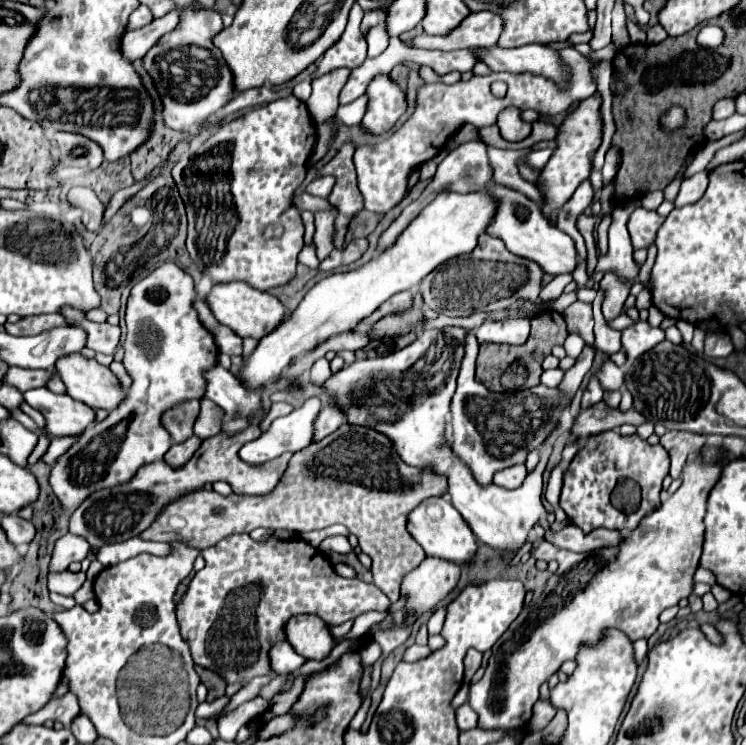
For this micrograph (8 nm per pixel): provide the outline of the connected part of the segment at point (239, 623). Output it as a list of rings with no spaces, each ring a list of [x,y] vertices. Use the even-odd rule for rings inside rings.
[[[246,533],[230,535],[222,539],[216,547],[204,549],[202,557],[206,561],[204,569],[196,573],[192,585],[176,605],[180,635],[188,643],[194,663],[204,669],[218,671],[230,685],[240,683],[242,687],[246,687],[254,677],[264,677],[264,675],[270,677],[270,683],[264,685],[258,693],[258,697],[266,701],[270,701],[276,693],[282,693],[282,689],[290,679],[290,673],[282,675],[270,667],[268,651],[274,643],[286,641],[286,623],[294,615],[312,613],[318,615],[326,625],[342,625],[344,621],[356,619],[362,613],[368,611],[386,613],[390,609],[390,599],[374,583],[340,577],[334,571],[332,563],[324,559],[324,555],[320,555],[318,549],[314,549],[310,543],[302,539],[254,541]]]

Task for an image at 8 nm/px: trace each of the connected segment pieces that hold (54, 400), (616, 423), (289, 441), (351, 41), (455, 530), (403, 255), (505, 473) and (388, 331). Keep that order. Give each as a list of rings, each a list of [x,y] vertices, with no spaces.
[[[44,387],[26,391],[24,399],[46,417],[46,431],[54,437],[74,437],[96,423],[96,411],[70,395],[56,395]]]
[[[604,401],[592,405],[590,409],[582,411],[576,421],[574,421],[574,427],[572,427],[572,433],[576,439],[584,439],[584,437],[590,437],[590,435],[598,435],[602,431],[610,431],[610,429],[616,429],[624,423],[630,423],[630,425],[642,425],[646,423],[648,419],[644,415],[640,415],[636,409],[628,409],[628,411],[622,411],[622,409],[612,409],[608,407]]]
[[[310,397],[304,401],[302,407],[294,409],[290,415],[286,417],[280,417],[280,419],[274,419],[272,425],[254,441],[248,441],[242,449],[240,449],[240,459],[250,463],[250,465],[262,465],[266,461],[272,461],[276,457],[280,457],[282,453],[290,451],[290,453],[296,453],[296,451],[302,451],[304,447],[308,447],[312,443],[312,437],[314,437],[314,421],[318,417],[322,409],[322,403],[320,403],[320,397]]]
[[[354,3],[352,9],[350,9],[350,19],[348,19],[346,31],[322,55],[322,61],[320,61],[318,69],[312,73],[312,77],[320,77],[320,75],[324,75],[324,73],[328,73],[332,69],[338,69],[338,67],[354,69],[354,67],[362,65],[362,57],[366,53],[366,41],[360,35],[360,24],[363,16],[364,11],[359,7],[358,3]]]
[[[430,497],[430,501],[424,501],[422,505],[418,505],[408,515],[408,531],[422,545],[422,549],[428,557],[438,557],[444,561],[468,565],[468,563],[472,563],[472,559],[478,551],[476,537],[470,531],[468,523],[454,509],[454,505],[444,497]]]
[[[472,191],[472,193],[440,193],[398,237],[396,245],[386,249],[382,255],[366,263],[364,267],[348,273],[338,273],[316,283],[298,309],[282,321],[276,333],[260,339],[256,351],[244,361],[242,377],[246,377],[244,387],[258,389],[268,381],[274,381],[282,369],[300,353],[312,351],[316,345],[326,341],[332,335],[354,329],[364,317],[368,317],[380,303],[392,297],[398,291],[418,287],[420,281],[434,271],[440,263],[470,253],[478,237],[486,233],[494,221],[498,199],[490,191]]]
[[[514,465],[512,469],[502,469],[496,473],[494,483],[498,487],[520,487],[526,479],[526,467],[524,465]]]
[[[416,293],[410,309],[402,313],[390,313],[382,317],[376,325],[372,325],[370,339],[382,339],[386,335],[406,335],[410,331],[422,331],[422,323],[424,323],[422,305],[424,305],[424,299],[420,293]]]

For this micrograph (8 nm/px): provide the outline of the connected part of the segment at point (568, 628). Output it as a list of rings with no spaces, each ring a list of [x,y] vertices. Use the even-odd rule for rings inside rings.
[[[698,451],[686,461],[686,467],[682,471],[682,487],[666,503],[662,503],[660,509],[646,515],[636,531],[632,531],[622,545],[618,545],[616,549],[598,549],[596,553],[572,553],[560,549],[560,555],[556,559],[560,563],[558,573],[550,577],[544,593],[534,603],[530,603],[530,609],[522,609],[508,631],[494,643],[484,677],[478,683],[470,685],[470,707],[478,713],[480,729],[512,729],[516,725],[524,725],[524,721],[532,717],[532,709],[540,699],[542,683],[548,681],[550,675],[554,675],[558,669],[570,675],[576,662],[568,659],[574,659],[584,645],[598,645],[606,637],[608,629],[618,629],[626,633],[630,641],[648,639],[658,627],[660,613],[672,605],[678,605],[682,597],[690,595],[692,575],[702,555],[706,499],[712,487],[718,483],[722,469],[730,461],[724,457],[716,457],[716,461],[706,461],[702,453],[704,451]]]

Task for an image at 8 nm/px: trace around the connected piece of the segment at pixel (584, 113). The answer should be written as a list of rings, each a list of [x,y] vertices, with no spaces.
[[[594,93],[592,97],[580,101],[562,121],[556,141],[558,147],[554,149],[550,161],[546,163],[542,175],[540,175],[540,189],[546,195],[546,205],[542,207],[542,213],[554,223],[554,217],[558,209],[572,197],[576,187],[590,177],[592,171],[592,157],[598,151],[602,143],[602,97],[600,93]]]

